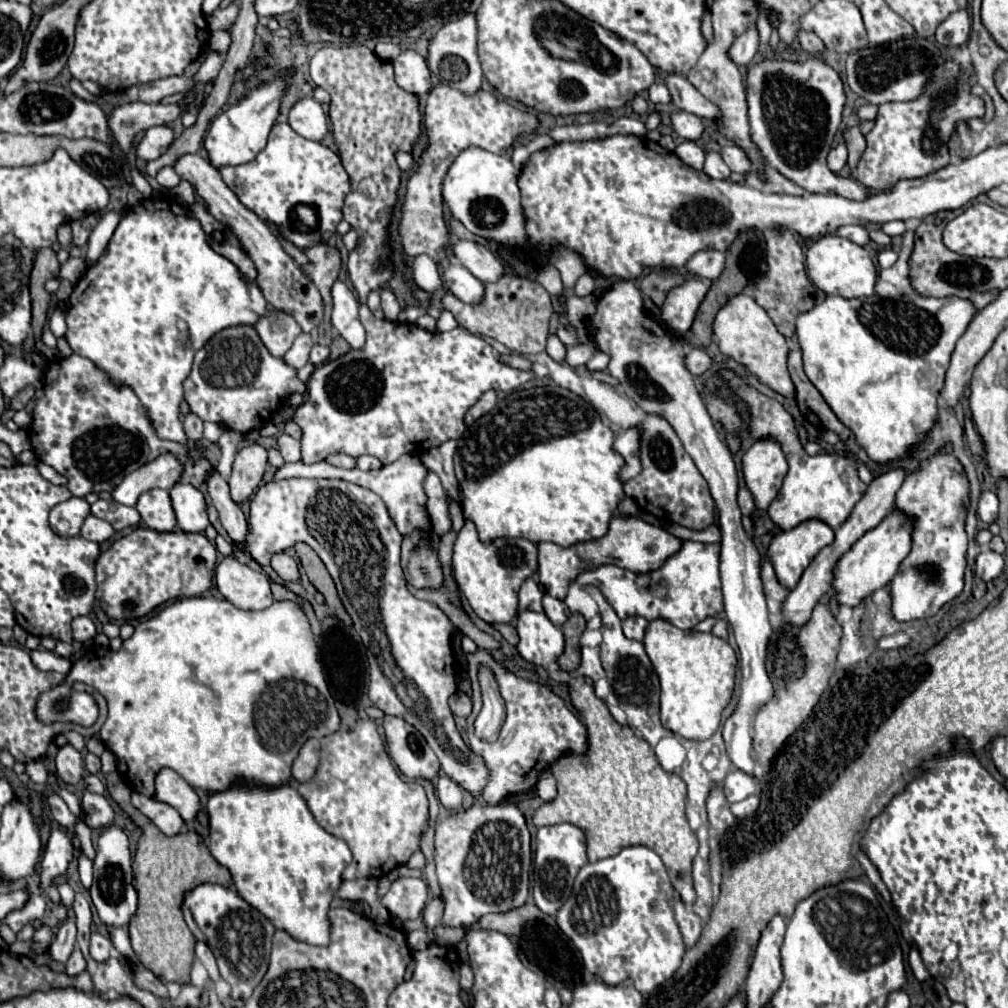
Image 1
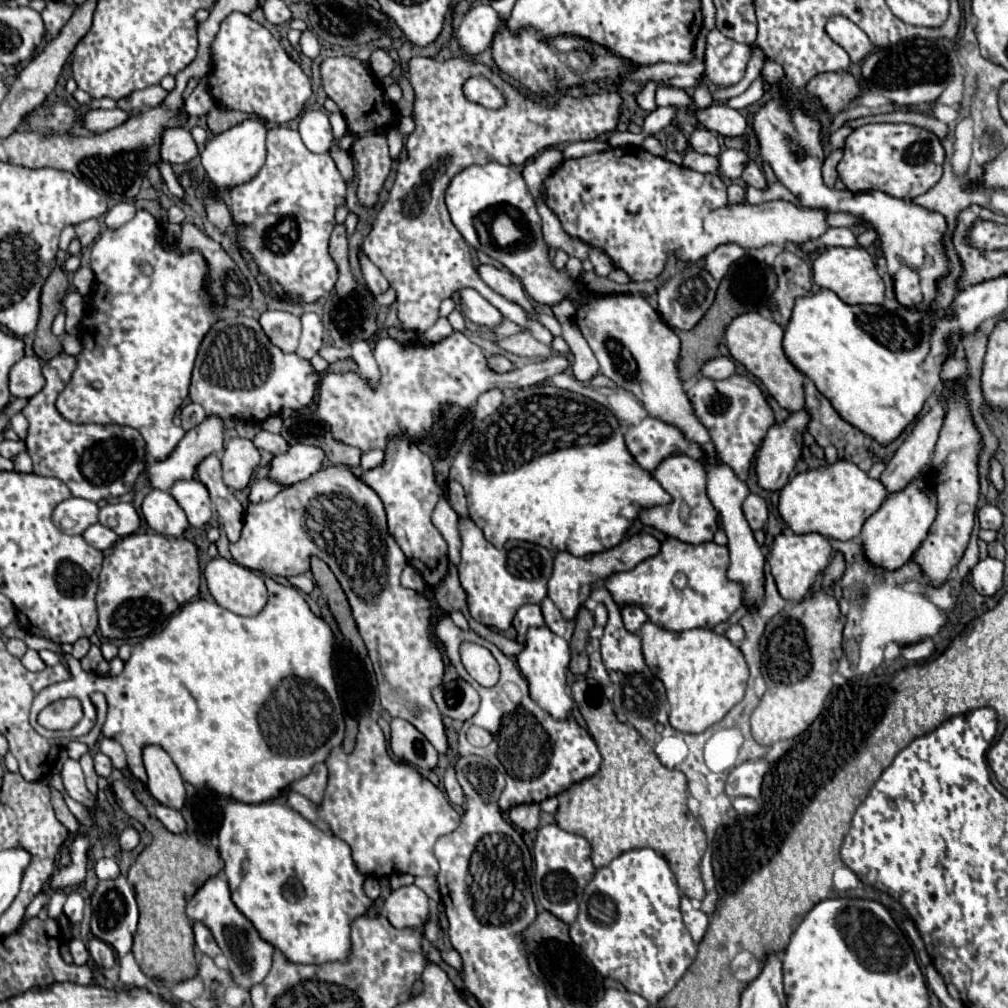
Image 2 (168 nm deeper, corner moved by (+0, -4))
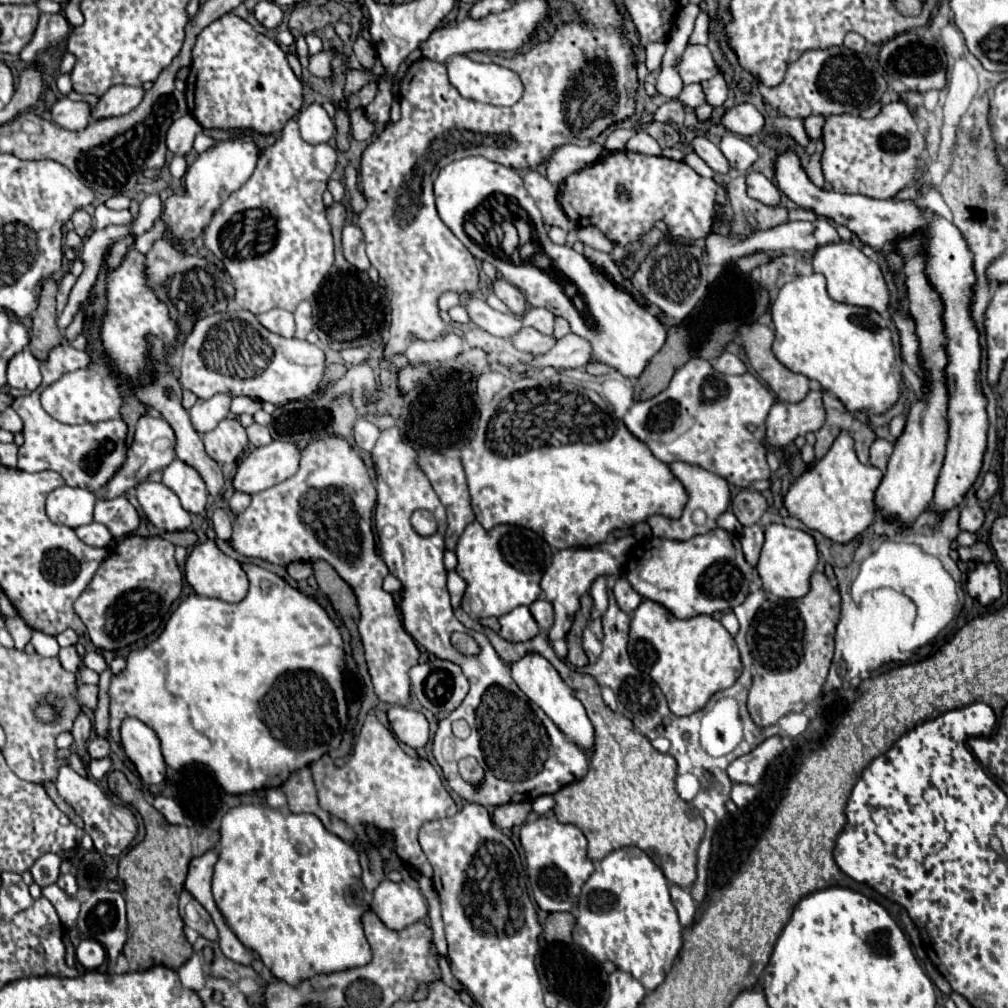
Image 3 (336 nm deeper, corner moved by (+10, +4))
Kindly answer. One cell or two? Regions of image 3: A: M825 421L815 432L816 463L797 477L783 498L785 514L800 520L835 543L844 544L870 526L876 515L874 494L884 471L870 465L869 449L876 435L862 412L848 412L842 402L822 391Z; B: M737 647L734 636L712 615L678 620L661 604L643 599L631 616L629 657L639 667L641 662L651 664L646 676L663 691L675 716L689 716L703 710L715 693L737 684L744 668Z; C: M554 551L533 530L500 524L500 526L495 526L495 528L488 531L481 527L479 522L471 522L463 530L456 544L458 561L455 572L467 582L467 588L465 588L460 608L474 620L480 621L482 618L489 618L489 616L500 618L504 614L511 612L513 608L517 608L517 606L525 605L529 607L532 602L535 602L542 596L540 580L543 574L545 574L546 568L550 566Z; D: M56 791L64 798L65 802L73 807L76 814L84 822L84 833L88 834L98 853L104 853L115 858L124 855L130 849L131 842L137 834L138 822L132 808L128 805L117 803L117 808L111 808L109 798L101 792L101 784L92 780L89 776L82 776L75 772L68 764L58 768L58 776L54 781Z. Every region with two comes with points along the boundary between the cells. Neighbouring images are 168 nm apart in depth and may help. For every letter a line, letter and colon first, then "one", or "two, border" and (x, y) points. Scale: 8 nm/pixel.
A: two, border (816, 461), (844, 431), (852, 440), (853, 451), (856, 457), (869, 465)
B: one
C: one
D: one

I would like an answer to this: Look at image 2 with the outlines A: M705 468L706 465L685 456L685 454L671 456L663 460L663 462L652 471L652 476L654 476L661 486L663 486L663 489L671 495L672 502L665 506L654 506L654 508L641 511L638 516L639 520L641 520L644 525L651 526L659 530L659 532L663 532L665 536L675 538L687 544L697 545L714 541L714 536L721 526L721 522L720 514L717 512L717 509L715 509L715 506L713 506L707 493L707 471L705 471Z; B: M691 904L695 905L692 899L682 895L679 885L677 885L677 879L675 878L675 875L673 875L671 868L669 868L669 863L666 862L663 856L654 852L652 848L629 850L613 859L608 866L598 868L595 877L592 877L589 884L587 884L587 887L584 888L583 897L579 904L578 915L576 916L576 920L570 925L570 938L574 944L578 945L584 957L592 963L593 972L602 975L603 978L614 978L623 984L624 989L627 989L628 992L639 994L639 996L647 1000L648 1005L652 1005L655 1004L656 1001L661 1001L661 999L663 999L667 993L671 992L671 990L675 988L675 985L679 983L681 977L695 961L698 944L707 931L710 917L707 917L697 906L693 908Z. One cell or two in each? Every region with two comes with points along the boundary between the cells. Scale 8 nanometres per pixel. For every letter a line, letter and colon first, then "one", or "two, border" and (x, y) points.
A: one
B: two, border (682, 895), (679, 900), (682, 921), (692, 941), (697, 945)

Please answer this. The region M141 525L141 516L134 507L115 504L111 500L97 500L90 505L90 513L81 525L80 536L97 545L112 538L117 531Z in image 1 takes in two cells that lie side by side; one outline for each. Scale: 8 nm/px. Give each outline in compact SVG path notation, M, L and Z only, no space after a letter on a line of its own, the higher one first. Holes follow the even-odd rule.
M97 500L90 505L90 514L109 522L119 532L132 526L141 525L141 516L134 507L115 504L111 500Z
M90 513L85 518L85 521L83 521L80 530L80 536L83 536L86 540L95 542L97 545L112 538L116 532L109 522L105 522L105 520L101 520L101 518L97 518Z

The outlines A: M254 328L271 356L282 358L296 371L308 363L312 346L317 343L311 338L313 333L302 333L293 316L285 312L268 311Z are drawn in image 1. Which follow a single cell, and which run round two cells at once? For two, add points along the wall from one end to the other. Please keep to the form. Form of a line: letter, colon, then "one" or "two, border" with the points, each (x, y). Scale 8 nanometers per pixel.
A: two, border (302, 333), (292, 342), (282, 357)

